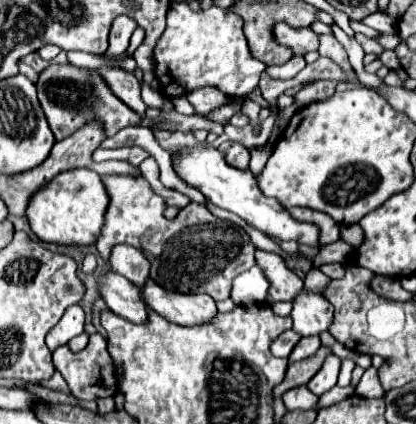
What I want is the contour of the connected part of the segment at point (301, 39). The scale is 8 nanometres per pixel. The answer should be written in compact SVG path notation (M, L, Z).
M285 23L275 25L275 37L279 43L293 49L295 55L305 55L319 49L319 37L311 29L293 29Z

